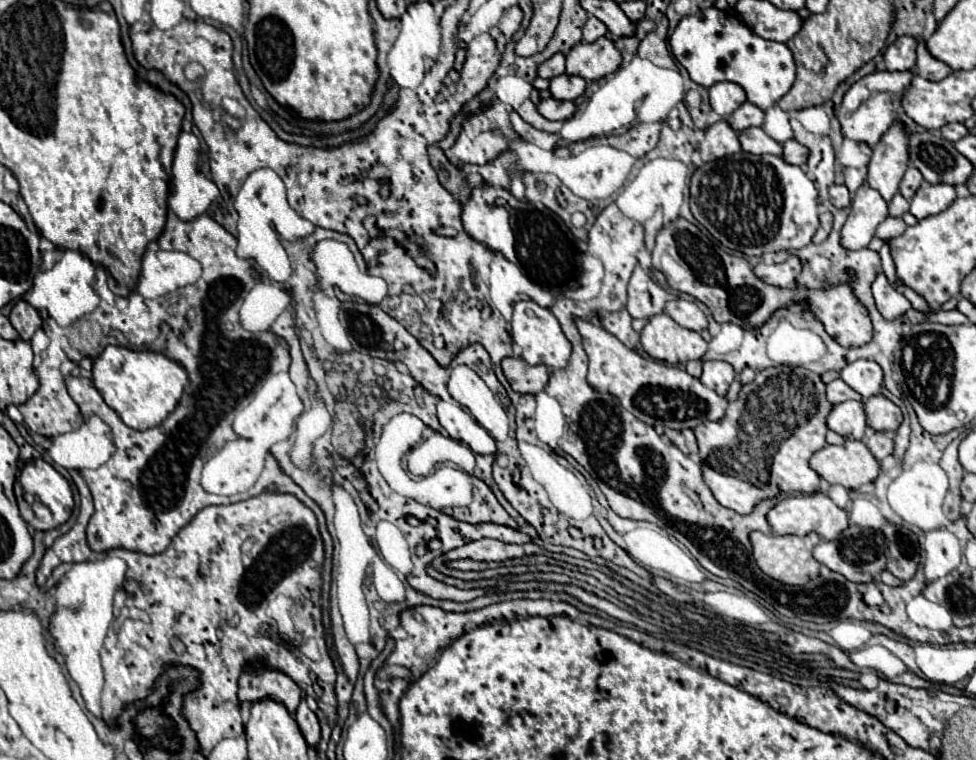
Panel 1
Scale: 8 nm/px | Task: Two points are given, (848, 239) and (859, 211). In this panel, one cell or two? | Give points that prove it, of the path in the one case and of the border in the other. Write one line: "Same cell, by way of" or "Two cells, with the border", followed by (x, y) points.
Same cell, by way of (858, 228)

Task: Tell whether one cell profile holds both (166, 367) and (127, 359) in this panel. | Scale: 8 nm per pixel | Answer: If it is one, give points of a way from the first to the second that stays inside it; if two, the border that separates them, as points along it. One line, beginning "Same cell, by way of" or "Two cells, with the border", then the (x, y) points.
Same cell, by way of (146, 366)

